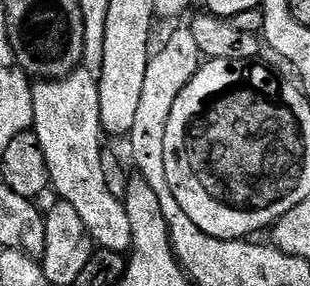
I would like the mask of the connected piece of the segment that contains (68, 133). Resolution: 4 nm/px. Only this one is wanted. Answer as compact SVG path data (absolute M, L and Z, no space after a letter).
M79 67L73 73L69 73L67 77L61 77L59 81L38 81L35 86L34 98L31 101L29 98L28 101L29 108L32 110L32 131L40 139L40 151L44 151L44 163L48 163L48 175L50 176L53 192L58 192L57 196L61 200L68 202L72 207L76 207L77 214L80 215L80 219L84 219L84 227L90 233L90 237L98 249L107 249L113 253L125 254L131 248L134 236L128 227L128 211L123 198L112 195L112 191L108 191L108 183L104 183L104 167L102 166L102 155L104 152L102 140L104 140L104 134L102 132L102 124L100 123L100 91L98 90L97 76L91 70Z

